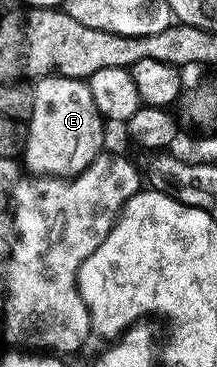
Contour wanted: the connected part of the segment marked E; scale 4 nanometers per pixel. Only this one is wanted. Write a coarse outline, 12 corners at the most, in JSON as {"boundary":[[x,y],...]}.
{"boundary":[[38,78],[26,156],[76,177],[105,149],[88,82]]}

